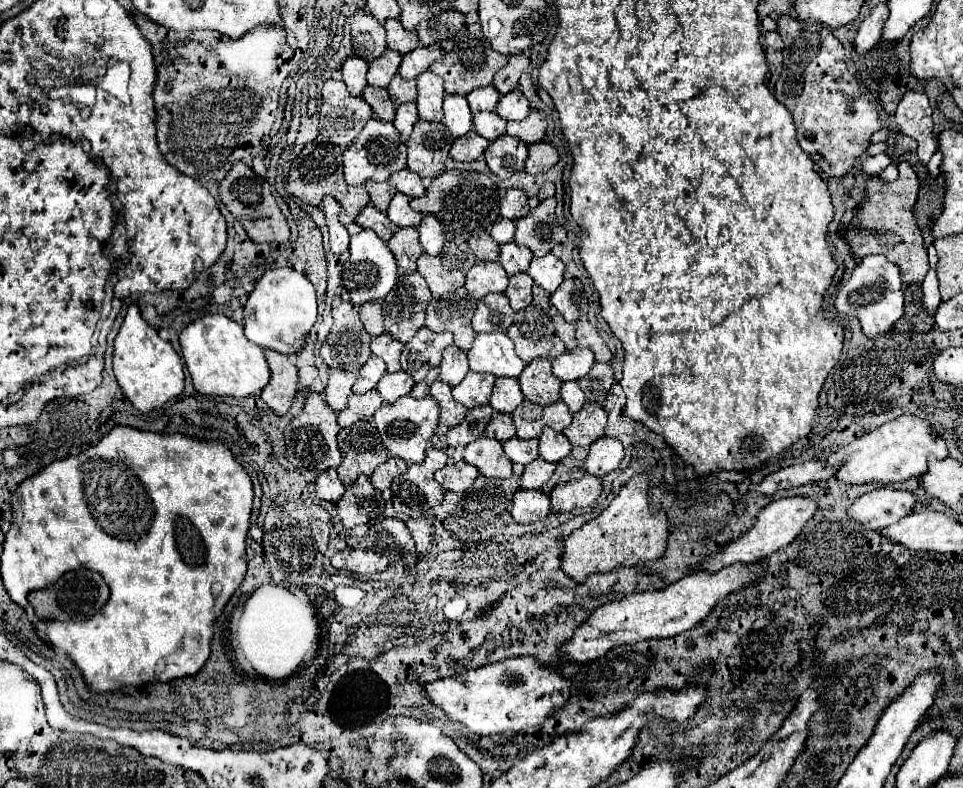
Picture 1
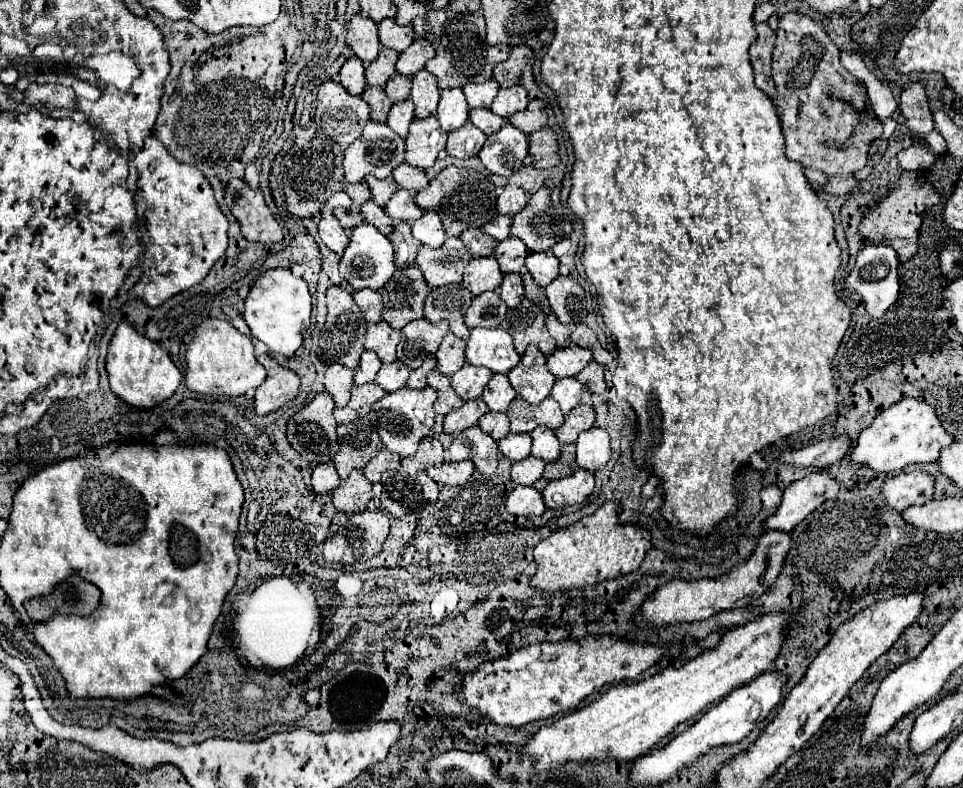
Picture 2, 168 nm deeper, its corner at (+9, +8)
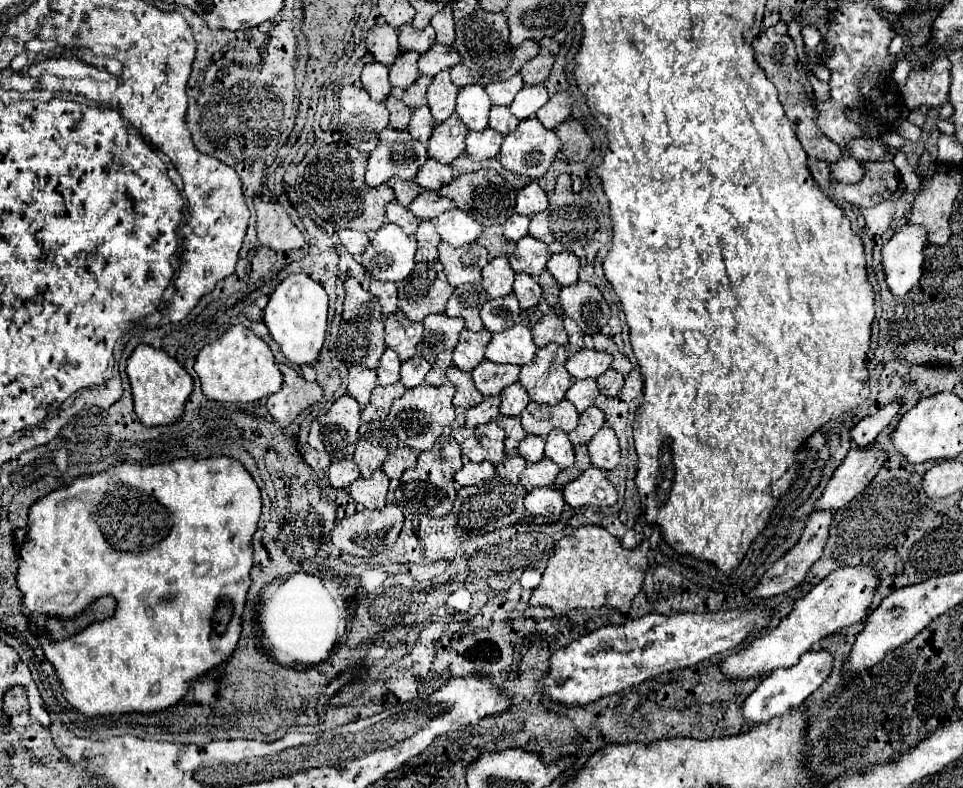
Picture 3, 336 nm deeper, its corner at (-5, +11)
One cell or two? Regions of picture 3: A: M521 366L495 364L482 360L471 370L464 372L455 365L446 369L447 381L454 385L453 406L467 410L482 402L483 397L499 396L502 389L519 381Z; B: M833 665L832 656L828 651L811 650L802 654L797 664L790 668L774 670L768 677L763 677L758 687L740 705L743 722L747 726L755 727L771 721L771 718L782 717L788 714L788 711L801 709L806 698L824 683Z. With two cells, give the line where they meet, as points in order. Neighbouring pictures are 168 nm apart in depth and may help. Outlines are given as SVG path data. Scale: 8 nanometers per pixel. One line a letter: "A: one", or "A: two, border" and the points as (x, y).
A: two, border (471, 372), (470, 375), (474, 387), (483, 396)
B: one

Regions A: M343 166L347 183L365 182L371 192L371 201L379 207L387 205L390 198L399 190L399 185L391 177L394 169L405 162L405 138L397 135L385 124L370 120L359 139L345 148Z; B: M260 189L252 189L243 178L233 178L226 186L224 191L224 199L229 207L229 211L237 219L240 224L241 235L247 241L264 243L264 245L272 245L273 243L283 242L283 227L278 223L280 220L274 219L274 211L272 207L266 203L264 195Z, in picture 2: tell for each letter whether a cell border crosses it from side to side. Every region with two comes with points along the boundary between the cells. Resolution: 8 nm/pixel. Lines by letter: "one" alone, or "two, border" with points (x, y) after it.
A: two, border (390, 177), (378, 178), (369, 174), (363, 181)
B: one

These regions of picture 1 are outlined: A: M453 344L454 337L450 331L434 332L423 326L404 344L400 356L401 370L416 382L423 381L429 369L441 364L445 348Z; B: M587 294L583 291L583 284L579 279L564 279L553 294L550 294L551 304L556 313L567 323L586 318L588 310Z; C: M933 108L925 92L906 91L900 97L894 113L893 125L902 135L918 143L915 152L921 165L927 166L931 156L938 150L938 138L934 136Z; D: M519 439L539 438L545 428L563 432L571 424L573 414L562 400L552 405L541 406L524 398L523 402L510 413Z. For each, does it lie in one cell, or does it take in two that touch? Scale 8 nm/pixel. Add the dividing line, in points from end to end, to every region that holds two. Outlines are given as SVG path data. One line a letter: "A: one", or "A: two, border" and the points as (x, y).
A: one
B: one
C: one
D: one

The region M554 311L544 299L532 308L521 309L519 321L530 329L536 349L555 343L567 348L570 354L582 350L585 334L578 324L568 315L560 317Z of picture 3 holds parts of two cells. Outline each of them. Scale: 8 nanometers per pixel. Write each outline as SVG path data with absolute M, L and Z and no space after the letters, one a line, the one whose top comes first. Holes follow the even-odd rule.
M544 299L532 308L521 309L519 321L530 329L536 349L551 343L567 348L569 337L563 327L563 317L554 311Z
M568 315L563 317L563 327L569 337L567 350L570 354L576 353L584 348L585 334L580 330L578 324L569 318Z

